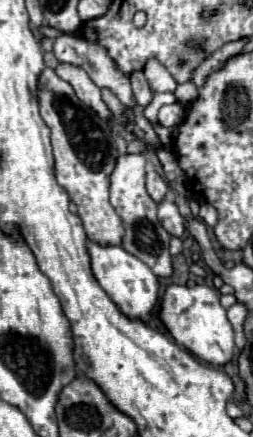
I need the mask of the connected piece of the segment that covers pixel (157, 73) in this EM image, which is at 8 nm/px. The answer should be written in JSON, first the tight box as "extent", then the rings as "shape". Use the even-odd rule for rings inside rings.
{"extent":[144,60,176,92],"shape":[[[148,60],[144,66],[144,74],[148,78],[148,84],[154,92],[174,92],[176,80],[170,76],[170,72],[156,60]]]}

